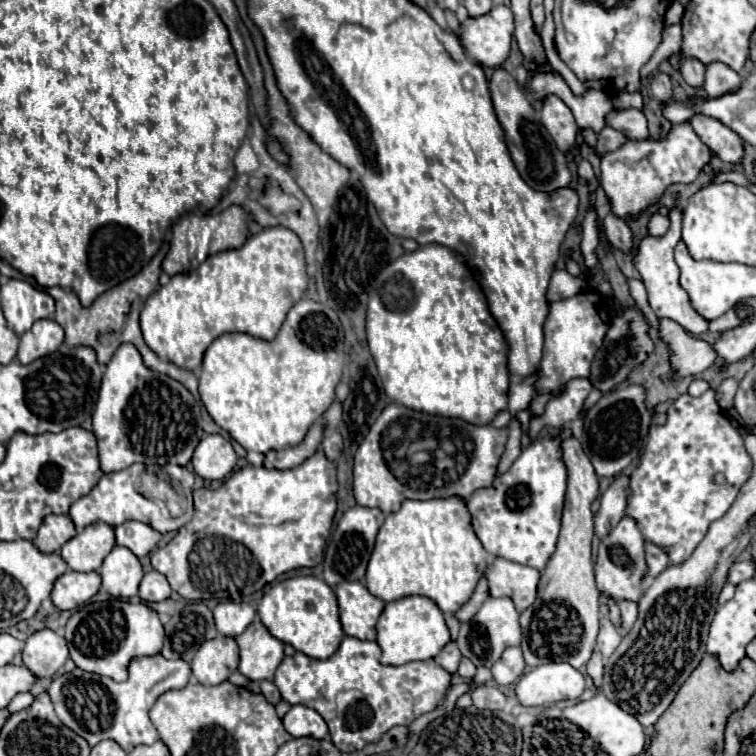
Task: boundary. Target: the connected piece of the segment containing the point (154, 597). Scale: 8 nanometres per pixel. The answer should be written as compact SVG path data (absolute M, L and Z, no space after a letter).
M152 570L152 572L146 572L142 582L140 582L140 592L138 596L144 600L144 602L162 602L166 598L170 598L170 584L168 580L164 578L164 574Z

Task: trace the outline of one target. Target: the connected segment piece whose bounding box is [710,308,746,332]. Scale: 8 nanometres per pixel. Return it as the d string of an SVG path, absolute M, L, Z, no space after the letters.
M732 308L732 310L728 310L726 314L722 314L720 318L712 320L712 322L710 322L710 330L712 330L712 332L726 332L726 330L732 330L732 328L744 324L744 322L746 322L746 320L740 318L738 310Z

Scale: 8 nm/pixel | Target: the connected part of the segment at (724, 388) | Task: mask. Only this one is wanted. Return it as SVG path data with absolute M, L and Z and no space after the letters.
M726 378L726 380L718 386L718 390L716 390L716 400L718 400L718 404L720 404L724 410L732 408L732 400L734 400L736 388L738 388L738 382L736 382L734 378Z

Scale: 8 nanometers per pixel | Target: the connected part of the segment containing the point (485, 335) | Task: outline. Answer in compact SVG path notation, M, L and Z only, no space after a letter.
M440 244L422 246L422 248L418 248L410 254L400 256L398 260L390 262L384 270L380 270L380 274L374 280L372 292L370 292L370 302L368 302L366 312L366 337L370 352L372 352L374 362L376 362L376 368L378 368L378 374L380 374L382 384L384 384L384 392L390 400L394 400L402 406L408 406L412 410L420 410L420 412L426 412L426 414L440 414L440 416L446 416L446 418L460 418L460 420L470 422L470 424L490 424L500 410L506 410L508 384L510 384L510 378L508 378L508 344L504 340L504 334L502 334L498 322L492 318L488 304L486 304L486 298L484 298L484 292L480 290L472 272L464 264L464 260L456 252L448 250L446 246L440 246Z

